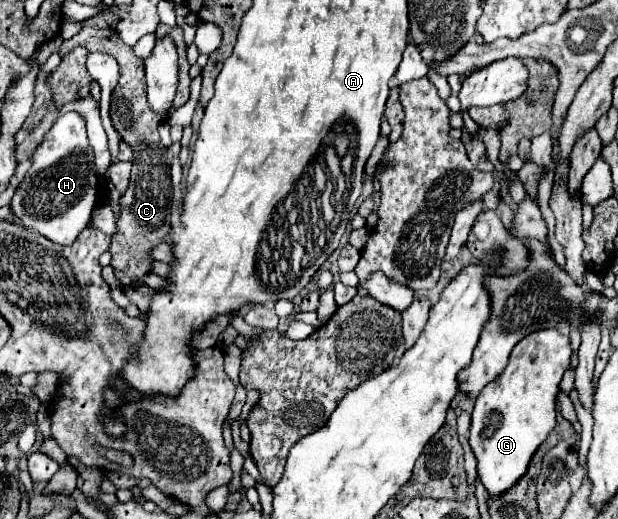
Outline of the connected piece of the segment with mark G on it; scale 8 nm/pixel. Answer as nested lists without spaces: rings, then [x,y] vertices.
[[[540,329],[526,335],[512,349],[500,379],[488,383],[476,399],[470,447],[478,461],[478,477],[490,497],[500,497],[524,477],[532,455],[556,425],[556,393],[570,365],[570,339],[556,329]]]

